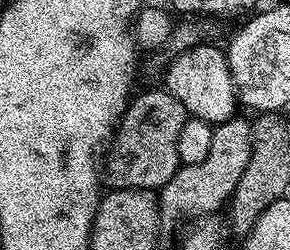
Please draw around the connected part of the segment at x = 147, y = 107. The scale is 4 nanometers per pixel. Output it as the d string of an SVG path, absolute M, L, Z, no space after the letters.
M164 89L145 91L139 95L130 102L107 144L107 154L103 159L103 179L113 189L156 192L167 185L167 181L175 177L178 167L182 166L179 157L179 132L183 130L187 112Z

